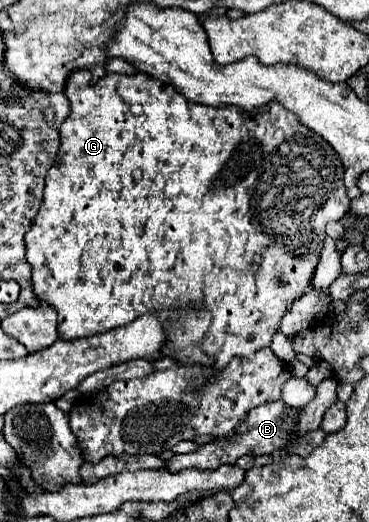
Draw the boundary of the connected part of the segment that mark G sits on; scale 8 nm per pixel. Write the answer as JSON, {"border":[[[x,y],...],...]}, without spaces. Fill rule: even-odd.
{"border":[[[73,71],[65,81],[65,95],[71,103],[71,113],[59,129],[61,147],[53,167],[47,171],[45,195],[39,213],[25,233],[27,261],[33,267],[33,289],[41,301],[55,307],[59,315],[59,337],[91,337],[95,333],[127,325],[147,311],[159,311],[169,331],[169,341],[163,351],[185,365],[199,363],[223,369],[231,357],[249,357],[257,349],[267,347],[271,337],[277,333],[279,319],[285,315],[287,307],[309,287],[313,269],[319,261],[327,221],[341,219],[351,203],[343,183],[343,165],[331,145],[321,135],[299,123],[291,111],[279,107],[281,103],[277,101],[243,115],[243,109],[235,105],[207,107],[193,103],[171,85],[141,72],[135,75],[107,73],[93,83],[93,75],[89,71]],[[279,277],[285,281],[281,287],[277,285]]]}

